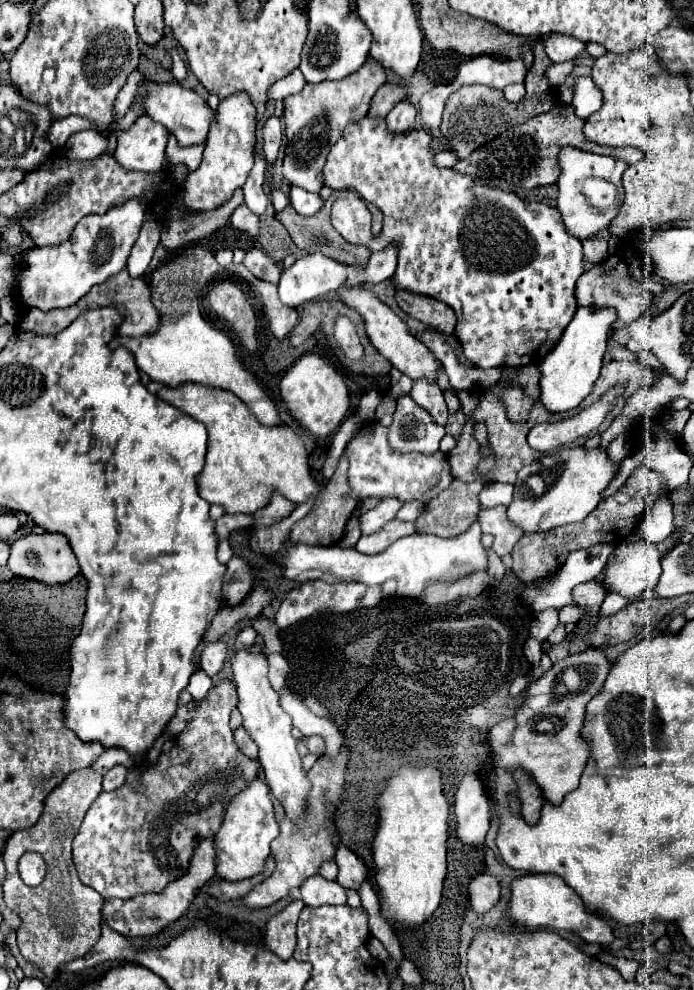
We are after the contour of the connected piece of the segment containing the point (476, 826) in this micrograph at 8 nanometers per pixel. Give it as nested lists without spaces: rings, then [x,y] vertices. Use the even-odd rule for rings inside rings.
[[[468,771],[456,791],[454,803],[456,835],[466,845],[486,845],[486,831],[490,827],[490,805],[484,793],[482,779],[476,771]]]

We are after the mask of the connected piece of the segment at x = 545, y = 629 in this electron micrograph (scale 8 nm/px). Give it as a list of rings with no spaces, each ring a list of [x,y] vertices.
[[[556,609],[540,611],[540,613],[536,613],[534,625],[530,625],[530,635],[534,639],[538,639],[540,643],[544,643],[548,639],[548,635],[556,629],[556,625],[558,625],[558,613],[556,613]]]

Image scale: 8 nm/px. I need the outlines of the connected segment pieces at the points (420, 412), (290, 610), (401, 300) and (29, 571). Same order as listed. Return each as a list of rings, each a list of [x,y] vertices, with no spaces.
[[[410,395],[398,399],[398,407],[388,427],[388,443],[396,453],[434,453],[444,435],[444,427],[436,425],[432,417],[428,417],[428,411],[416,405]]]
[[[306,581],[304,585],[300,585],[298,589],[292,589],[280,603],[274,621],[280,629],[294,625],[300,619],[312,617],[314,613],[348,613],[360,607],[376,607],[382,599],[382,591],[380,587],[370,587],[364,583],[326,583],[326,581]]]
[[[396,291],[396,301],[402,311],[406,311],[410,317],[436,327],[438,331],[452,335],[456,327],[456,315],[454,311],[446,305],[440,303],[428,295],[416,295],[408,291]]]
[[[32,533],[32,535],[20,537],[18,541],[14,541],[10,545],[8,567],[18,577],[36,579],[36,581],[42,581],[42,583],[48,583],[48,585],[66,583],[80,571],[76,555],[72,553],[68,539],[64,535],[60,535],[60,533],[44,533],[44,535]]]

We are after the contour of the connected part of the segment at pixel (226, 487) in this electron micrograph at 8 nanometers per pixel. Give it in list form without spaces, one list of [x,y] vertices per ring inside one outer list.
[[[200,383],[162,387],[158,397],[206,425],[208,457],[200,475],[200,495],[208,503],[222,505],[226,513],[254,513],[268,503],[274,489],[296,503],[304,503],[308,497],[318,495],[320,485],[312,481],[308,453],[292,427],[264,427],[238,397]]]

